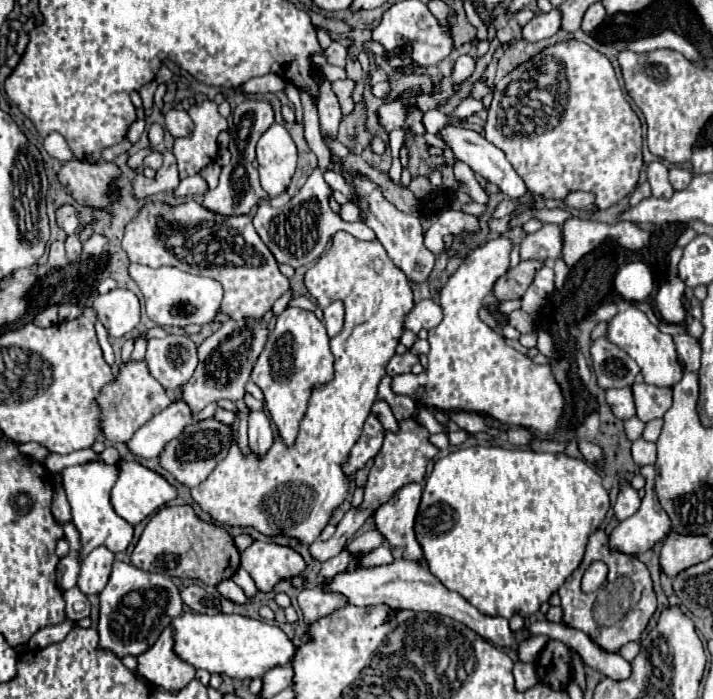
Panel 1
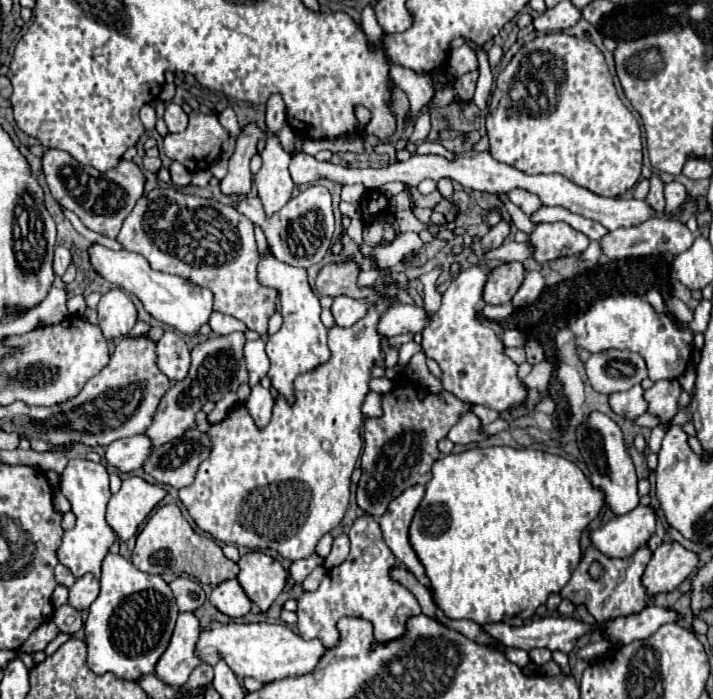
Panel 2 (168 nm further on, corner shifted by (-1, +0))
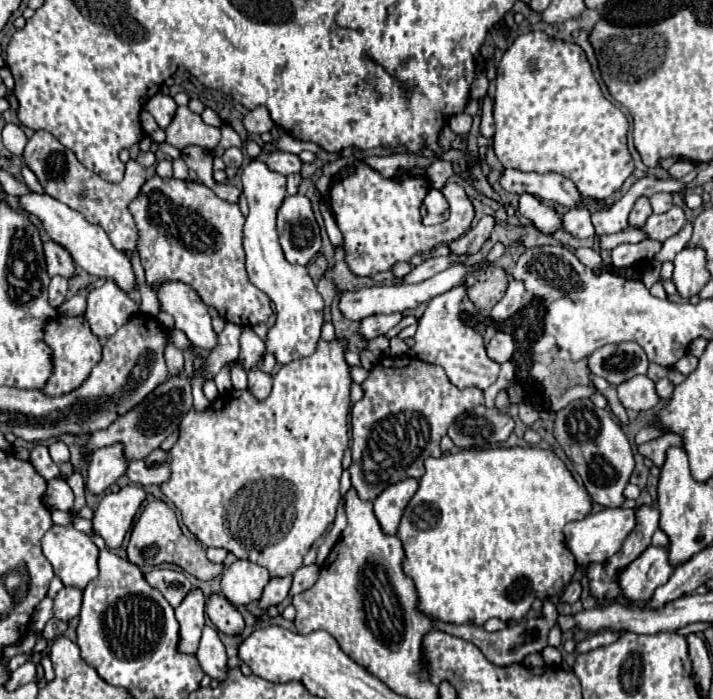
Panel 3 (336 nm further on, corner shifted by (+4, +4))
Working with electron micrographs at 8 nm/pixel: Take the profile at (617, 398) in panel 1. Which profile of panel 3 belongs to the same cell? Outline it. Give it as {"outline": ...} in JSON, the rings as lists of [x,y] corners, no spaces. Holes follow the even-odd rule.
{"outline":[[[635,376],[617,386],[617,394],[621,404],[627,410],[649,410],[659,404],[659,396],[655,392],[655,382],[649,376]]]}

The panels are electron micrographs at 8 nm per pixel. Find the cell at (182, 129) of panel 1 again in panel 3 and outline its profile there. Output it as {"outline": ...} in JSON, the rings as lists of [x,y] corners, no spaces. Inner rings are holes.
{"outline":[[[155,94],[151,96],[151,100],[147,100],[145,104],[145,110],[151,112],[151,116],[155,118],[155,122],[161,126],[161,128],[167,128],[175,116],[175,110],[177,110],[177,104],[171,96],[163,96],[163,94]]]}

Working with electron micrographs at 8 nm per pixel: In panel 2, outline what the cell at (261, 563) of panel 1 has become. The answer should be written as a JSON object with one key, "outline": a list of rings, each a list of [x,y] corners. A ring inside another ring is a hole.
{"outline":[[[248,552],[238,560],[240,586],[246,596],[258,604],[262,612],[268,612],[270,604],[280,596],[286,586],[286,568],[264,552]]]}

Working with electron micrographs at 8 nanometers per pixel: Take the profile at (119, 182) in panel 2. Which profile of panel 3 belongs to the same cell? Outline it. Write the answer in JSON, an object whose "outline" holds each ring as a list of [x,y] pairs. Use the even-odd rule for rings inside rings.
{"outline":[[[43,130],[35,132],[29,138],[23,156],[25,156],[27,166],[35,172],[45,194],[49,194],[55,200],[67,204],[69,208],[81,212],[89,222],[101,226],[119,252],[123,252],[123,254],[137,252],[139,234],[135,228],[135,220],[129,212],[129,202],[139,194],[141,186],[145,184],[145,168],[143,166],[139,166],[135,160],[129,160],[125,178],[121,182],[117,182],[117,184],[105,182],[101,176],[97,176],[95,172],[85,168],[77,160],[77,156],[69,148],[65,148],[53,134],[43,132]]]}

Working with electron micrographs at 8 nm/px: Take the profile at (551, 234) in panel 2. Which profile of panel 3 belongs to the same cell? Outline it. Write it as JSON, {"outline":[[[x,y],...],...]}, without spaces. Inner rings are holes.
{"outline":[[[577,206],[571,208],[565,216],[563,216],[563,230],[571,232],[577,238],[589,238],[595,236],[595,228],[591,222],[591,212],[587,206]]]}

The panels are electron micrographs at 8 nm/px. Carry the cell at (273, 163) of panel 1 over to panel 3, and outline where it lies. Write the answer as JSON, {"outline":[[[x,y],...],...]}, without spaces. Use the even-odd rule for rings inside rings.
{"outline":[[[251,160],[241,174],[243,192],[249,202],[249,214],[243,226],[243,248],[247,254],[249,280],[263,290],[277,308],[277,322],[267,334],[267,352],[275,354],[277,362],[289,364],[291,358],[311,356],[317,348],[321,326],[323,326],[323,298],[317,292],[307,266],[289,264],[283,256],[279,236],[275,230],[275,216],[285,198],[285,178],[271,172],[261,160]]]}

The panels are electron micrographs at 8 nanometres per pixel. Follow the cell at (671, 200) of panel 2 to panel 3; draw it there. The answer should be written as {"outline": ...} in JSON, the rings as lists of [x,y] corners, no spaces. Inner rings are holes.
{"outline":[[[665,192],[653,194],[653,196],[649,198],[649,202],[651,202],[651,208],[653,208],[655,214],[663,214],[663,212],[667,212],[667,210],[673,206],[673,204],[671,204],[671,194],[665,194]]]}

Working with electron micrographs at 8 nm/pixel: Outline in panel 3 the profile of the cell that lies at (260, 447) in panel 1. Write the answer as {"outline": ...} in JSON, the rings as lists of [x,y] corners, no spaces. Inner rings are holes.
{"outline":[[[253,366],[249,370],[249,390],[255,394],[255,398],[263,400],[271,394],[271,374],[263,372],[261,366]]]}

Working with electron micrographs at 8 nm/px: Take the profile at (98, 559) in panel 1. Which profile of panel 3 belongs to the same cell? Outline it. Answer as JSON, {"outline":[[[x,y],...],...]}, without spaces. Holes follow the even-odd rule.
{"outline":[[[63,588],[57,596],[55,596],[55,606],[53,606],[53,616],[57,620],[69,622],[71,618],[75,618],[81,610],[81,590],[75,588]]]}

